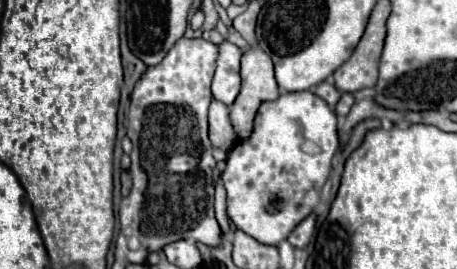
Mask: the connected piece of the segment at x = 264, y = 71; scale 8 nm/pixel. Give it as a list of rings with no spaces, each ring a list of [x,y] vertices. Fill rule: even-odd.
[[[252,47],[242,55],[242,89],[232,103],[230,121],[240,139],[246,139],[252,131],[254,115],[264,101],[274,101],[278,93],[278,83],[274,79],[274,67],[270,55],[260,47]]]

